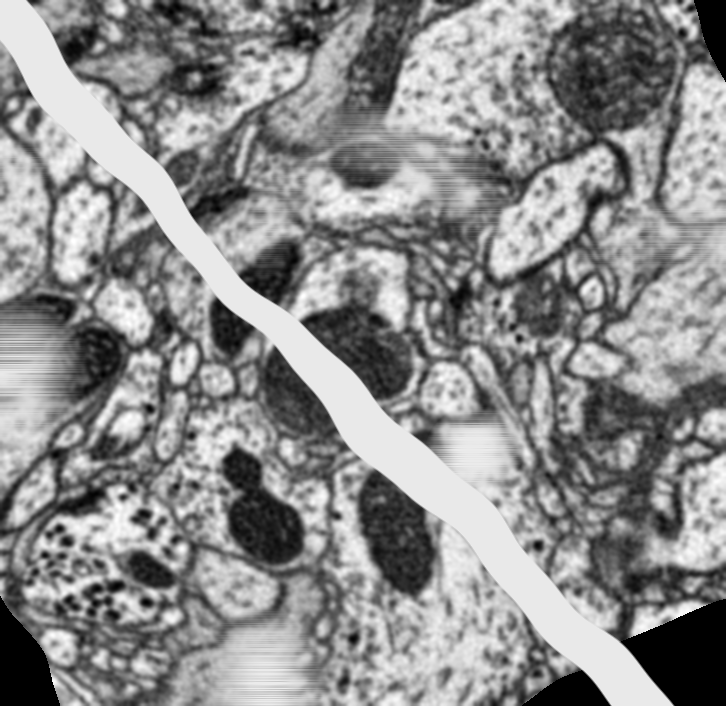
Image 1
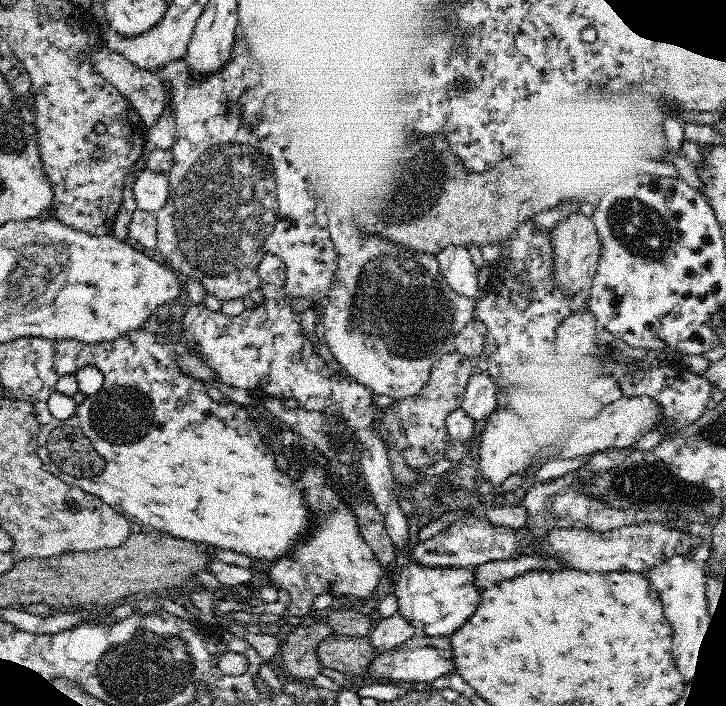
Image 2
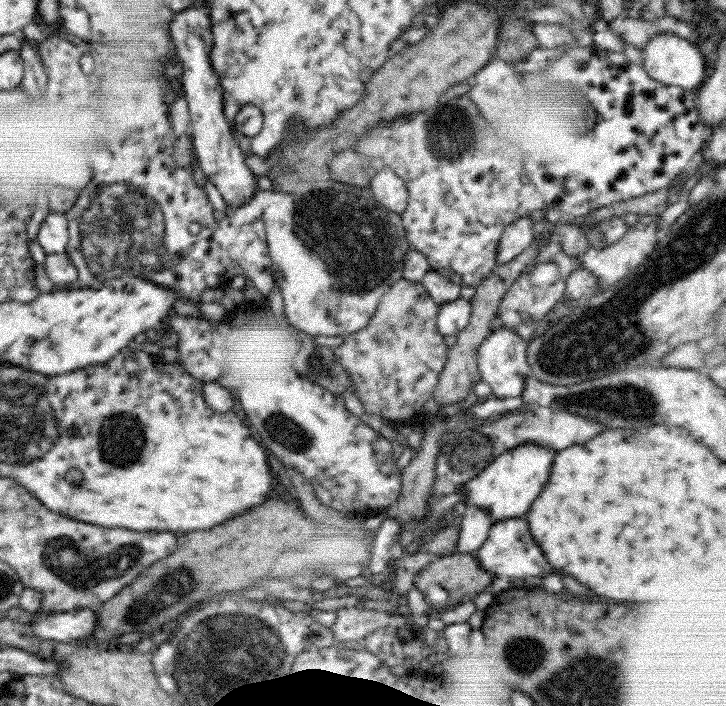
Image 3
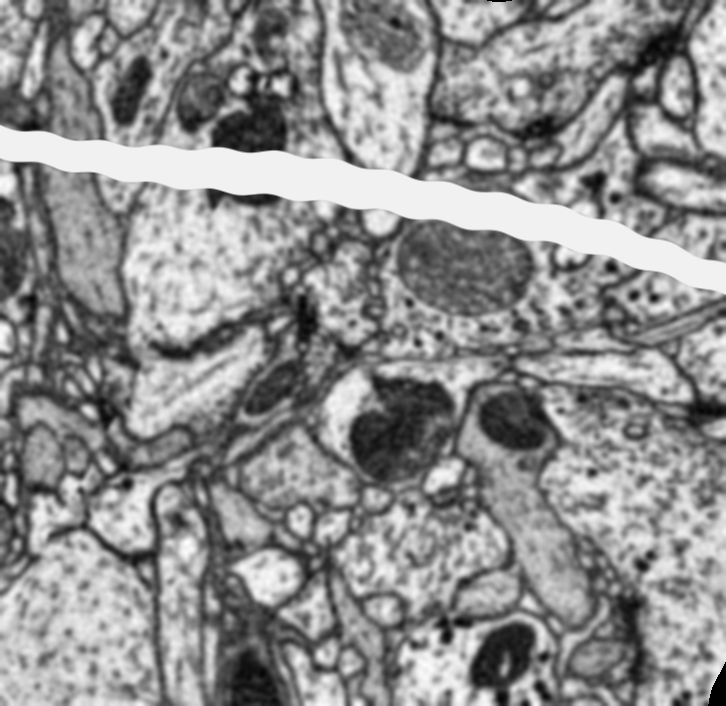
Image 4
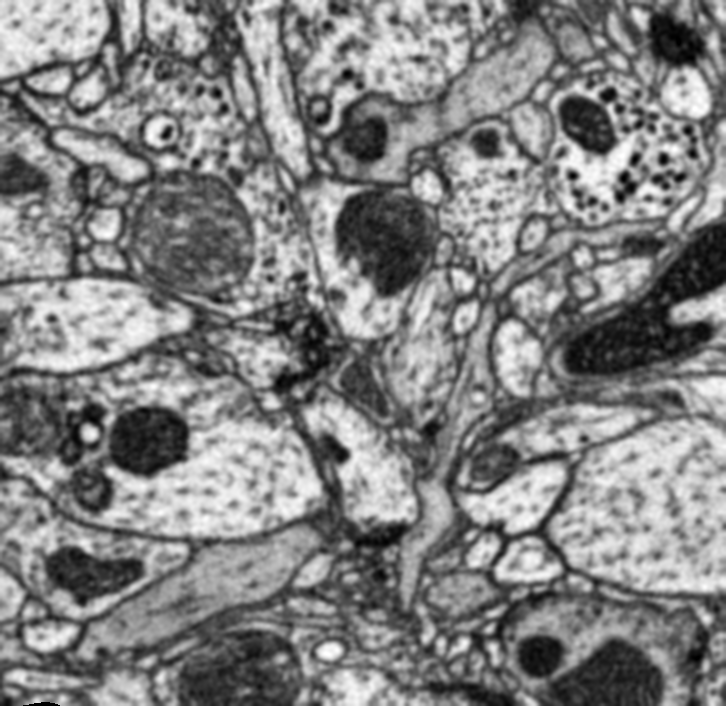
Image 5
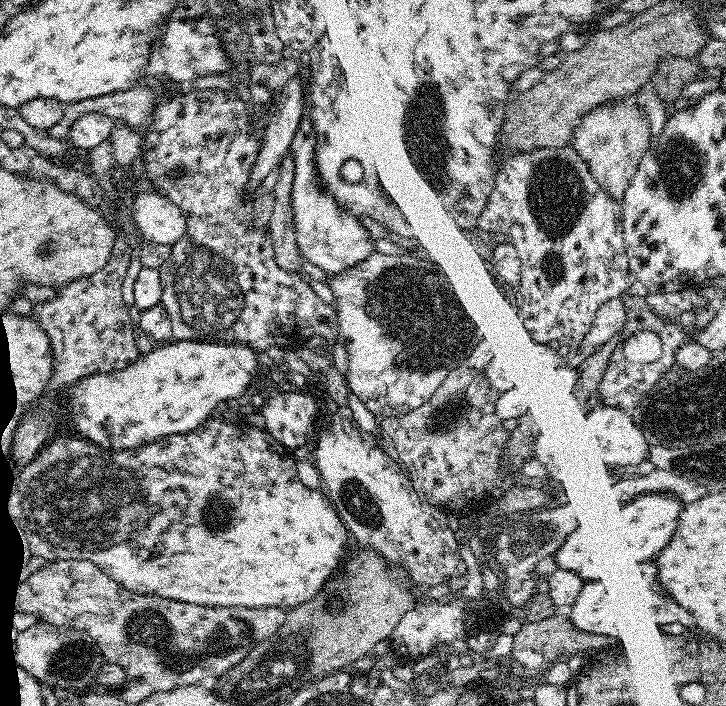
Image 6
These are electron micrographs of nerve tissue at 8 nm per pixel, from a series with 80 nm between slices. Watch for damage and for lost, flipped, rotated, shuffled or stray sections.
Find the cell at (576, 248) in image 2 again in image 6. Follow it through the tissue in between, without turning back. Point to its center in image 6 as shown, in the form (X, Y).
(616, 142)

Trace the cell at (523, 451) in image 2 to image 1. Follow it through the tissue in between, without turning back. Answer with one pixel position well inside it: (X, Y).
(118, 303)

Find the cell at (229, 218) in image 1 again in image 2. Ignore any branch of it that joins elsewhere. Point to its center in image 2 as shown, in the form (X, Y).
(419, 427)

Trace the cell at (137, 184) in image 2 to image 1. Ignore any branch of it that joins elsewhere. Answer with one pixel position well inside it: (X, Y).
(591, 292)

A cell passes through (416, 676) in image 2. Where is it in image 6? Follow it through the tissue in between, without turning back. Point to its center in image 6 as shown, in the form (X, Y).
(602, 610)

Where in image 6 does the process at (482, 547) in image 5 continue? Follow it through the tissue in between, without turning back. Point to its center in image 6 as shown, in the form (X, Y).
(566, 584)

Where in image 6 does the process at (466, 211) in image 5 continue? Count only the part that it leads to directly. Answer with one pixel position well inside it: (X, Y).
(570, 252)

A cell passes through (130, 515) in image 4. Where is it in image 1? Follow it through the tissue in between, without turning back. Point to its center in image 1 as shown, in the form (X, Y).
(78, 231)

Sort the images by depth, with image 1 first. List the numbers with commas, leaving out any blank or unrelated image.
1, 6, 3, 5, 4, 2

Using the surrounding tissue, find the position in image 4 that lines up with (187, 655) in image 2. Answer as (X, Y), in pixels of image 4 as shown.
(0, 289)

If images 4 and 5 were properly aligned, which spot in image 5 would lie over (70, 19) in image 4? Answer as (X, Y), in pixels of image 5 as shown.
(23, 655)

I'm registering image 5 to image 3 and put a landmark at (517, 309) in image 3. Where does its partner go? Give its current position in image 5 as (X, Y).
(527, 306)

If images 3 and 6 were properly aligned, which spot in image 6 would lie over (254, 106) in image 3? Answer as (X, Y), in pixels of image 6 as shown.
(357, 157)

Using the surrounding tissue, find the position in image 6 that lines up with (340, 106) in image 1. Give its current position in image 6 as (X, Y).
(369, 573)

